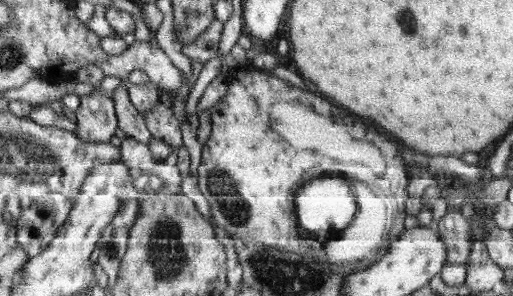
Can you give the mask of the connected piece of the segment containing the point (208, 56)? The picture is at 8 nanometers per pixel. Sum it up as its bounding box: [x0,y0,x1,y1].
[181,18,224,64]

